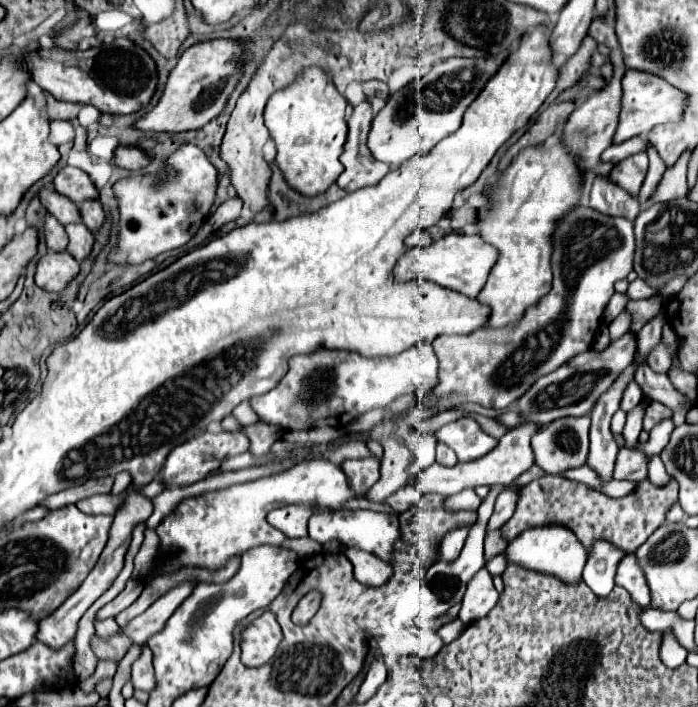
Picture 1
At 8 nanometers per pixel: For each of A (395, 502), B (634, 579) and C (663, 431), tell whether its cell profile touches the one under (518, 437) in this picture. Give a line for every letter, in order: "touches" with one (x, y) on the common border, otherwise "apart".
A: touches (416, 489)
B: apart
C: apart

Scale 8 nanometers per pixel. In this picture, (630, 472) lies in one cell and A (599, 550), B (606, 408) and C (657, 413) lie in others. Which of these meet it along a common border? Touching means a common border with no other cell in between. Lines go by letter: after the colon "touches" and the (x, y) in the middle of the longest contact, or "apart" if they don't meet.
A: apart
B: touches (614, 463)
C: apart

